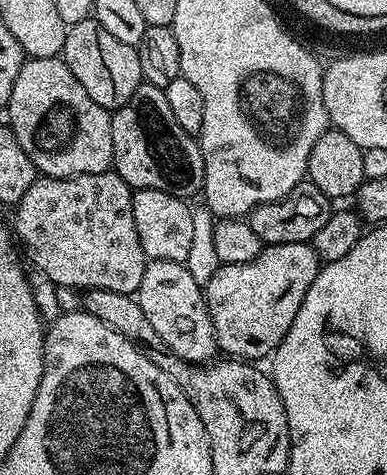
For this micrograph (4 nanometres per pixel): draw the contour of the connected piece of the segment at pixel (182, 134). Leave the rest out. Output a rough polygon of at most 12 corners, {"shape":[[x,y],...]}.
{"shape":[[162,86],[112,118],[113,169],[134,190],[193,199],[198,138]]}

